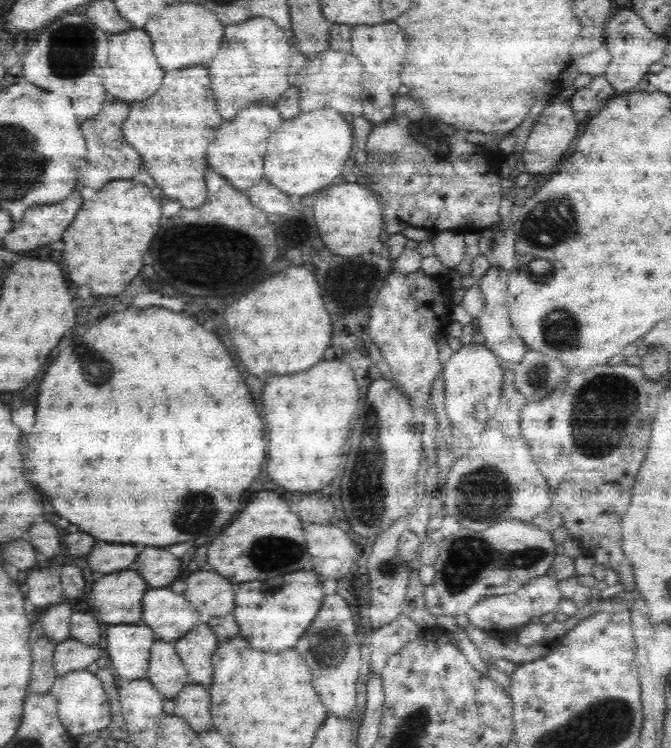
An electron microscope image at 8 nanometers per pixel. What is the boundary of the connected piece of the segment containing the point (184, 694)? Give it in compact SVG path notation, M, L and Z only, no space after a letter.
M191 682L180 690L174 699L176 708L174 714L188 720L188 724L202 732L210 728L210 694L208 687Z

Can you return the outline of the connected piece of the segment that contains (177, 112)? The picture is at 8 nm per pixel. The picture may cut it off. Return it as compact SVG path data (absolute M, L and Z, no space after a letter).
M190 66L186 70L168 72L162 88L150 100L132 104L122 128L126 140L142 154L144 168L152 176L158 176L154 180L164 194L178 200L183 208L196 208L207 199L204 174L200 172L206 172L206 148L216 138L214 132L220 124L222 118L210 90L208 70L204 66Z

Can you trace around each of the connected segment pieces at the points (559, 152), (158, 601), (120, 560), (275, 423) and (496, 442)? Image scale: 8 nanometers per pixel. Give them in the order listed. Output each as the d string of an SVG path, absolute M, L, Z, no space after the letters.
M570 99L547 104L529 134L524 152L520 158L522 160L521 168L535 175L546 173L548 170L552 170L554 166L558 166L562 156L568 152L572 140L578 136L578 124L576 118L574 118L574 110Z
M152 588L144 594L144 623L152 631L155 640L176 642L189 634L202 622L201 614L194 610L192 604L170 588Z
M98 542L88 556L88 564L92 570L108 574L108 572L130 568L136 562L136 558L138 558L138 552L134 546Z
M324 360L312 370L272 376L262 394L268 424L268 476L286 490L316 492L330 484L340 468L342 448L358 408L358 384L348 364Z
M482 434L478 446L472 448L464 458L460 458L454 464L454 468L450 468L446 488L442 490L442 498L448 514L454 516L464 528L470 528L476 532L494 526L503 520L530 523L537 514L543 513L552 504L549 484L546 484L544 476L540 474L538 466L532 460L532 452L530 452L526 437L504 438L502 434L496 434L496 436L490 434L488 438L486 438L486 434Z

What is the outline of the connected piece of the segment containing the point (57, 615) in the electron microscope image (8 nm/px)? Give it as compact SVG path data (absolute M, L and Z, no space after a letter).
M66 603L52 605L44 609L44 614L39 614L44 629L43 637L58 644L71 639L72 608Z

